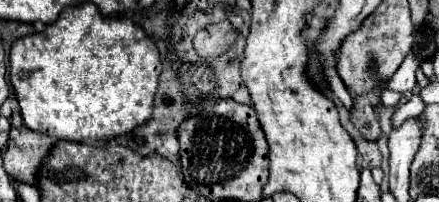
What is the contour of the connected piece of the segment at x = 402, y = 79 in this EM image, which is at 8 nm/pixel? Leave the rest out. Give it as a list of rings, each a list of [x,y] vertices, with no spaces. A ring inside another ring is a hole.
[[[416,53],[406,55],[400,69],[388,79],[388,89],[396,91],[396,93],[410,91],[416,85],[416,69],[420,67],[420,63],[422,63],[422,59]]]

